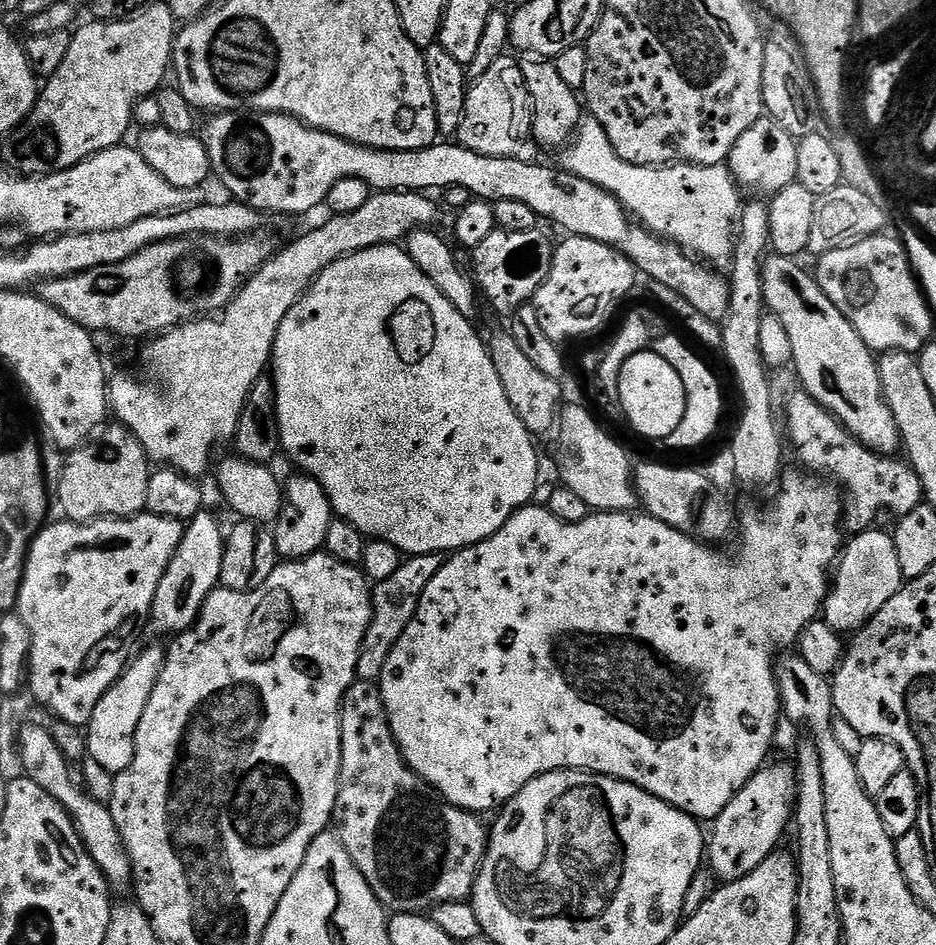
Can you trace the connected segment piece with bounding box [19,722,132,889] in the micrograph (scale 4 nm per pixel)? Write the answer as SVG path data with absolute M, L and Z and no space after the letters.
M26 723L20 732L19 746L25 777L38 782L38 786L42 786L42 790L46 790L50 798L57 800L68 811L90 858L94 858L109 885L113 889L124 887L127 889L132 882L132 863L114 826L114 818L107 803L92 799L77 781L77 785L72 781L72 776L68 773L68 760L64 757L63 750L56 745L55 738L42 725Z

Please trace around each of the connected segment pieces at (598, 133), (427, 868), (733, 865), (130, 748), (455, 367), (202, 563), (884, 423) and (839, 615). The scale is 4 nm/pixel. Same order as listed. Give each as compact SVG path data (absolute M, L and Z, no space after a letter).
M591 118L585 119L581 123L578 131L575 133L574 139L563 149L564 155L563 167L567 171L572 172L578 178L586 178L590 182L594 182L594 186L602 186L602 190L606 190L610 194L614 194L614 198L618 198L618 202L622 202L622 206L644 227L649 228L651 232L655 232L664 237L666 240L673 240L675 244L687 250L689 253L695 254L701 261L707 262L712 266L727 265L732 259L732 250L734 247L734 225L737 223L742 207L741 189L738 187L732 172L724 164L715 164L714 166L702 166L701 164L666 164L663 166L638 166L626 162L622 158L618 158L618 154L614 150L614 146L610 146L610 138L606 136L606 130L602 130L602 126L597 120Z
M357 679L350 686L340 707L340 737L342 762L331 827L380 903L392 914L424 914L439 904L467 901L488 849L489 829L477 813L465 812L433 792L432 787L404 761L377 681Z
M791 763L788 764L772 764L760 769L753 774L750 782L746 782L746 786L742 786L742 790L738 790L738 794L734 794L734 798L726 806L726 810L722 810L722 814L717 816L710 828L710 839L706 844L706 860L710 865L712 863L712 872L717 876L717 881L729 884L730 882L738 882L738 878L746 878L746 874L750 874L754 870L758 870L758 866L762 866L762 862L766 862L766 858L771 852L777 851L781 847L780 839L784 836L784 831L789 831L790 825L794 820L794 805L796 803L796 769Z
M163 647L148 648L144 653L142 652L109 686L106 694L102 694L102 698L98 702L98 706L94 706L94 714L86 726L86 732L88 732L87 759L98 762L99 766L113 774L126 770L126 766L130 766L130 762L134 762L138 722L142 722L146 702L150 702L150 694L154 694L154 686L158 682L161 670L164 669L166 652Z
M395 244L374 246L370 250L355 252L338 262L334 262L312 283L304 298L292 307L290 314L286 314L286 318L282 318L282 326L278 326L278 338L276 339L276 345L272 348L270 372L274 377L274 387L276 389L276 417L278 418L278 426L280 427L280 446L283 455L285 457L288 455L300 467L297 469L301 473L314 477L322 486L322 490L326 490L326 494L332 503L333 513L339 519L353 524L359 532L364 533L365 537L390 542L390 546L394 546L401 554L425 556L431 552L441 554L459 552L462 548L468 548L472 544L477 544L486 538L490 538L490 534L498 531L516 511L533 503L532 495L535 494L536 483L540 480L540 460L536 457L535 446L532 445L534 437L532 433L526 430L522 418L518 418L514 406L510 406L510 398L506 398L506 390L502 390L502 378L498 378L498 370L496 369L495 362L492 360L489 345L486 343L485 337L483 340L476 333L476 326L473 321L468 320L462 314L458 314L458 310L454 310L454 306L450 306L450 302L446 302L446 298L442 298L438 286L434 286L434 282L430 282L430 278L426 278L426 274L422 274L422 270L418 270L418 266L414 266L414 262L408 257L407 251L403 247Z
M199 512L194 519L187 521L176 557L170 562L166 574L162 574L162 582L156 591L150 617L151 623L156 623L160 632L179 634L191 628L199 618L206 598L219 585L226 532L225 529L220 529L219 522L210 512Z
M769 254L763 261L764 303L767 311L778 317L782 326L786 326L786 335L790 337L792 347L791 367L796 368L797 374L800 375L799 387L816 399L827 412L832 413L855 440L862 441L879 456L899 453L902 445L898 422L894 422L894 414L890 414L890 406L884 400L880 365L872 349L866 346L866 342L862 342L858 330L854 330L854 326L845 318L842 310L838 310L838 306L834 306L834 302L826 298L822 286L809 269L807 272L800 262L791 256Z
M857 532L843 545L838 557L838 563L834 568L834 575L830 580L828 597L824 600L822 618L829 624L835 632L841 634L855 634L864 625L868 624L876 614L898 594L901 587L906 583L906 577L902 574L902 566L898 566L898 550L894 546L892 536L889 533Z

